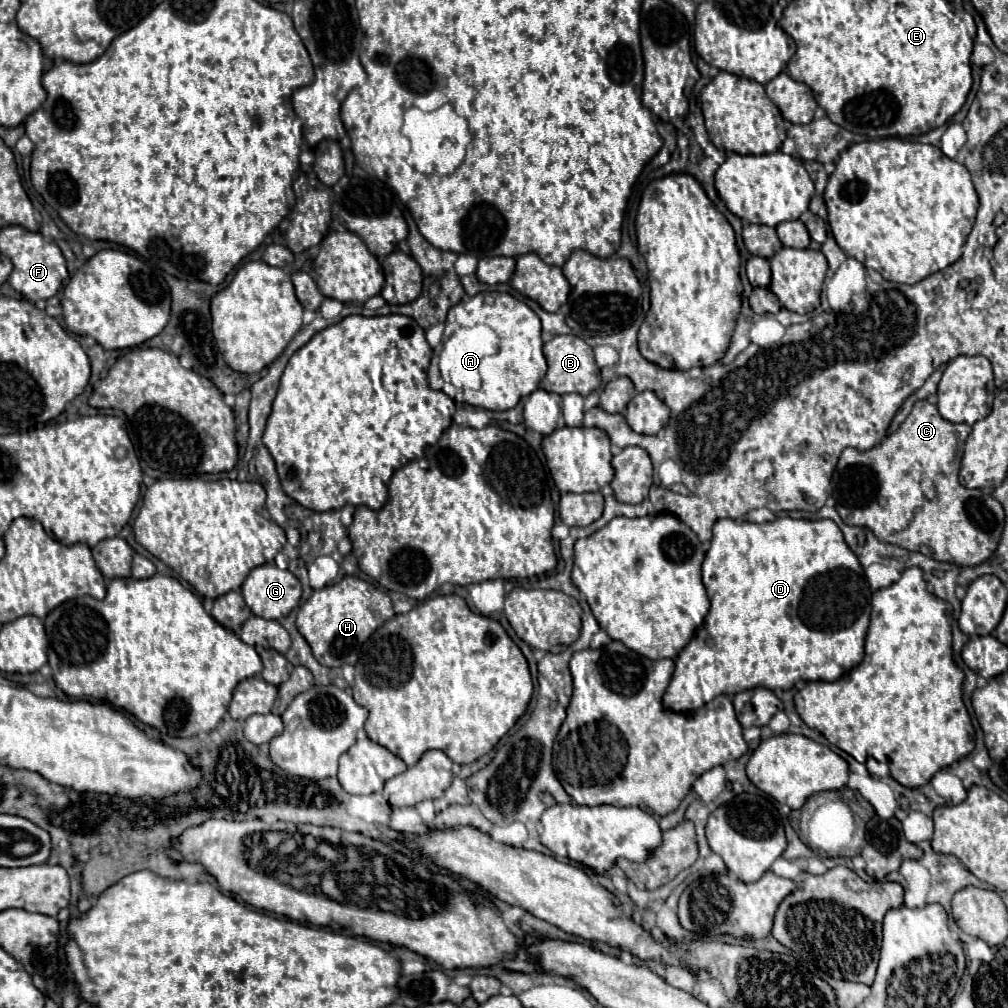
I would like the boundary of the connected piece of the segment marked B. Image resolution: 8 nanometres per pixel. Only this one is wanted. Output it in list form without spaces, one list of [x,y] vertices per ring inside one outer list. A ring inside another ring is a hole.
[[[553,336],[547,344],[543,344],[543,354],[547,358],[547,374],[540,383],[540,388],[555,394],[569,394],[577,392],[581,396],[587,396],[589,392],[597,390],[601,386],[599,366],[593,360],[593,348],[581,340],[579,336]]]

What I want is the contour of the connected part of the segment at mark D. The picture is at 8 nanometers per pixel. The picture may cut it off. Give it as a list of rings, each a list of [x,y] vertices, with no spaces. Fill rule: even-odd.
[[[777,516],[771,522],[753,524],[753,522],[735,522],[731,518],[721,518],[713,526],[711,548],[705,554],[703,584],[707,588],[711,608],[709,608],[709,614],[705,616],[703,626],[699,628],[699,634],[695,634],[691,642],[675,658],[675,672],[663,696],[663,706],[667,710],[673,710],[673,712],[697,710],[699,706],[703,706],[705,702],[713,700],[719,694],[733,696],[737,692],[757,688],[757,686],[763,686],[769,690],[775,690],[775,688],[789,690],[797,680],[833,682],[863,660],[863,642],[865,642],[865,632],[867,632],[869,614],[871,614],[871,588],[867,586],[867,578],[865,578],[865,572],[861,570],[857,556],[845,544],[843,534],[833,520],[803,520],[803,518],[791,518],[791,516]]]

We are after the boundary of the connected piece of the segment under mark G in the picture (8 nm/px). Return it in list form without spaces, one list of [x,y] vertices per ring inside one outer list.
[[[263,564],[249,572],[241,586],[241,594],[255,616],[277,620],[299,604],[301,584],[289,570]]]

